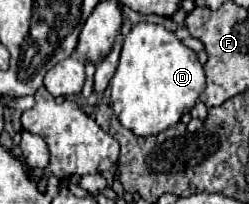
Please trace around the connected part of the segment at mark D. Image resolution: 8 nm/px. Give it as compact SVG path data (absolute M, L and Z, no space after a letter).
M139 23L125 37L119 65L115 77L109 83L109 89L111 89L111 107L119 117L121 125L135 135L147 137L169 129L181 119L183 113L189 113L193 109L193 105L199 99L199 93L205 89L205 73L203 65L197 61L197 53L185 47L171 31L153 23Z

